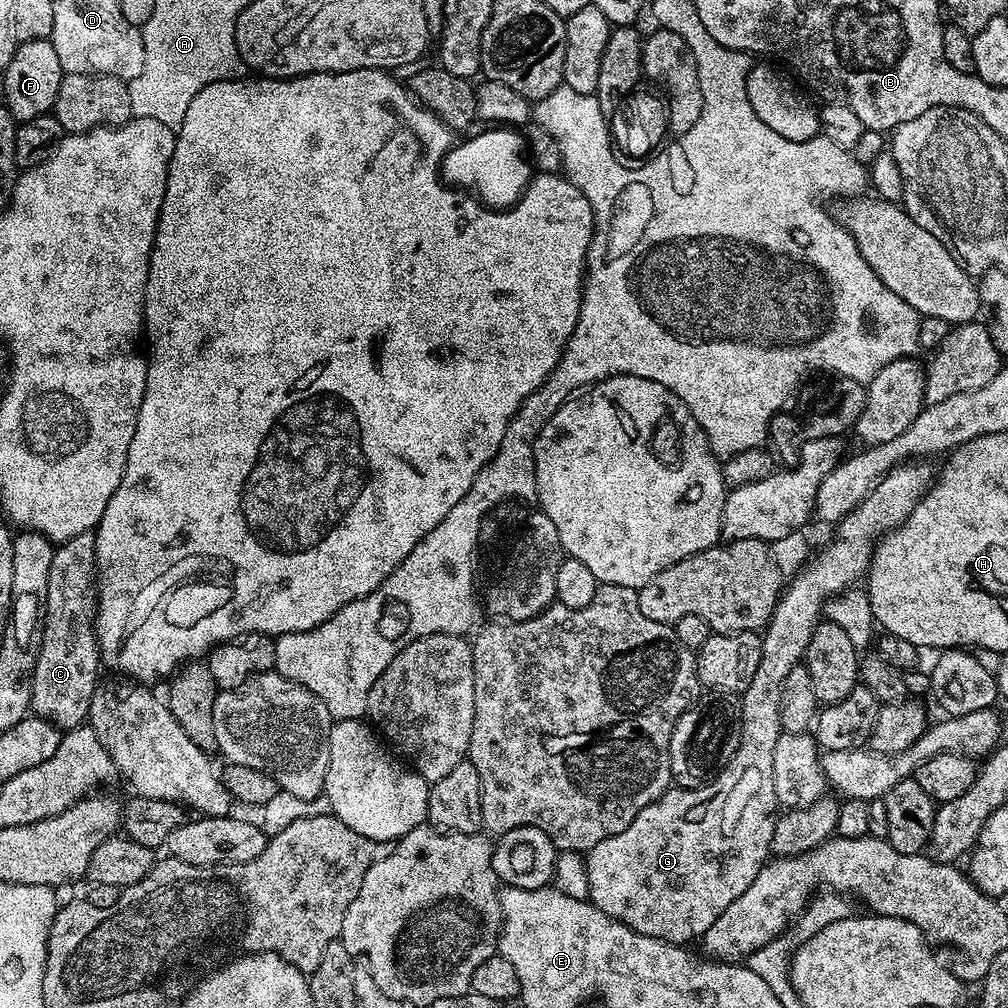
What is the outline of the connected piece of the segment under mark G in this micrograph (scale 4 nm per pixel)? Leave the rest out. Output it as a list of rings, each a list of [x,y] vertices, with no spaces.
[[[916,458],[911,462],[900,464],[894,470],[890,470],[882,478],[882,482],[878,482],[876,489],[874,489],[858,507],[854,510],[850,510],[850,514],[846,514],[846,518],[842,518],[839,524],[835,525],[834,532],[836,532],[836,537],[834,537],[833,540],[817,554],[817,556],[815,553],[815,555],[797,571],[796,575],[787,581],[786,587],[781,591],[780,600],[776,603],[774,614],[768,619],[768,627],[763,629],[762,632],[762,658],[758,658],[758,670],[754,670],[754,678],[750,678],[750,686],[746,686],[746,690],[740,696],[740,741],[738,742],[738,746],[734,750],[734,754],[730,758],[728,765],[725,766],[709,784],[704,784],[701,788],[669,787],[668,791],[662,793],[657,800],[650,802],[650,806],[643,808],[638,814],[638,818],[634,818],[634,822],[630,822],[630,826],[626,826],[626,830],[622,830],[622,834],[614,834],[610,838],[602,838],[602,842],[598,842],[598,846],[594,846],[586,853],[585,868],[586,874],[589,876],[589,892],[587,899],[598,910],[602,910],[602,914],[606,914],[610,918],[614,918],[618,922],[630,926],[630,930],[634,930],[638,934],[646,934],[650,938],[658,938],[659,940],[670,942],[671,944],[688,946],[691,945],[691,940],[699,941],[703,938],[706,934],[706,930],[710,930],[710,926],[714,926],[714,922],[718,922],[722,910],[726,910],[726,906],[730,906],[730,902],[734,902],[734,898],[740,897],[740,895],[748,889],[750,882],[754,882],[754,878],[758,878],[758,870],[762,870],[770,859],[772,839],[774,838],[774,826],[778,819],[778,805],[776,802],[776,795],[774,794],[774,746],[778,746],[778,738],[782,731],[780,726],[782,682],[785,680],[786,674],[790,674],[790,670],[794,670],[794,666],[803,661],[804,652],[810,646],[810,638],[814,634],[816,625],[821,623],[824,605],[827,604],[833,596],[838,596],[841,592],[847,592],[848,589],[857,587],[857,585],[867,577],[868,567],[872,561],[876,543],[879,542],[881,536],[883,536],[885,532],[897,528],[902,522],[906,522],[906,518],[912,513],[916,503],[918,503],[919,500],[927,494],[929,488],[932,487],[934,483],[934,468],[932,472],[932,468],[928,464],[931,463]]]

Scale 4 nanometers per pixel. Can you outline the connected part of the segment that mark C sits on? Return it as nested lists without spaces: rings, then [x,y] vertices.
[[[83,532],[63,541],[52,553],[30,686],[31,711],[44,720],[51,720],[61,730],[81,727],[87,721],[90,702],[101,679],[102,661],[100,648],[96,645],[95,610],[96,537],[92,532]]]

